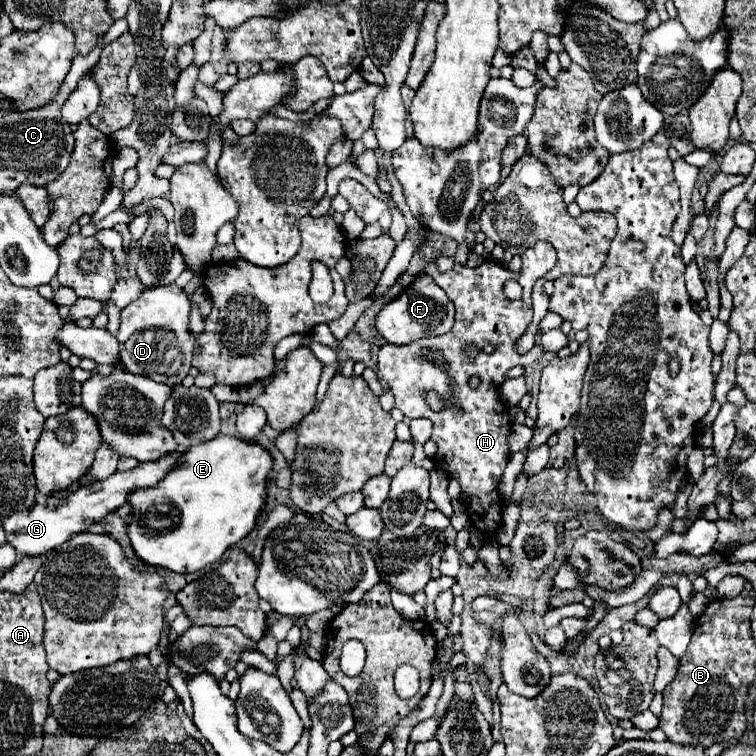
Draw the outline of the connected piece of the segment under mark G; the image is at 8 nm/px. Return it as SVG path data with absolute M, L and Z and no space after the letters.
M173 453L171 457L163 457L163 461L157 461L157 463L139 463L131 471L115 471L111 477L107 477L103 481L95 481L85 487L79 487L59 507L47 507L47 505L35 503L31 509L13 513L11 517L3 519L7 543L11 543L19 555L43 555L47 551L53 551L55 547L63 545L75 533L87 531L93 523L99 523L107 513L111 513L117 507L121 507L123 503L127 503L127 497L135 489L145 489L149 485L157 485L157 481L171 467L175 467L179 455L181 453Z

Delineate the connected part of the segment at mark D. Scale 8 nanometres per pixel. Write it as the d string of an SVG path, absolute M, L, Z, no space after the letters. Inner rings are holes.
M177 285L145 289L139 299L121 311L121 329L117 341L121 345L121 363L129 373L149 377L169 387L179 385L191 369L193 335L189 329L191 303Z

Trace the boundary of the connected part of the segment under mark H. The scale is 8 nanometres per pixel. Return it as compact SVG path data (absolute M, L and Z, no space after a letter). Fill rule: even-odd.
M539 241L523 251L521 273L511 273L495 261L485 261L481 267L465 269L459 273L439 273L437 265L429 263L427 273L455 305L453 329L447 335L427 337L405 347L393 347L385 343L379 351L377 367L383 381L395 395L395 407L401 409L403 415L409 419L425 417L433 423L433 441L439 447L433 463L447 477L455 477L461 483L461 491L467 497L465 511L473 527L477 527L479 531L495 531L501 525L503 511L503 501L497 487L509 459L507 437L511 431L511 417L505 405L499 401L497 385L503 383L503 377L511 367L535 363L543 355L539 345L535 345L531 353L519 355L515 351L515 343L527 331L533 319L531 287L539 277L553 269L555 261L555 249ZM509 279L517 281L523 287L523 295L517 301L511 301L503 295L503 285ZM467 343L473 343L479 349L477 357L469 359L465 355L463 347ZM485 345L493 345L495 353L483 353ZM473 375L483 375L483 383L477 389L469 385L469 379ZM423 389L435 389L445 401L445 411L433 413L423 403Z

